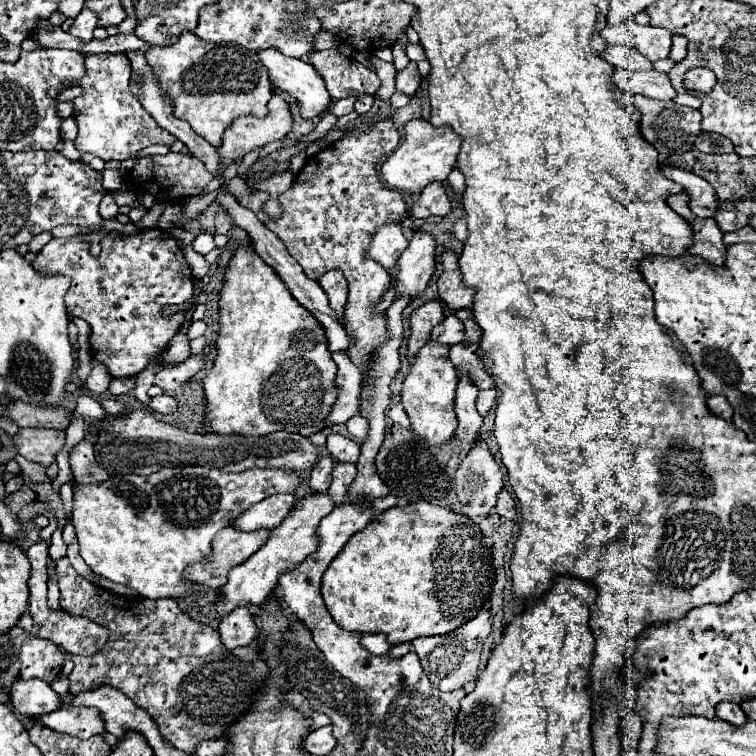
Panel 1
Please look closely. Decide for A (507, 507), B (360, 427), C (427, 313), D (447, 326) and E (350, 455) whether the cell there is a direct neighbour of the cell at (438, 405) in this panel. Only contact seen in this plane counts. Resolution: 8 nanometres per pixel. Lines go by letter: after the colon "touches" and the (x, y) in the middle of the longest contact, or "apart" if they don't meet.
A: apart
B: apart
C: touches (419, 350)
D: touches (440, 342)
E: apart

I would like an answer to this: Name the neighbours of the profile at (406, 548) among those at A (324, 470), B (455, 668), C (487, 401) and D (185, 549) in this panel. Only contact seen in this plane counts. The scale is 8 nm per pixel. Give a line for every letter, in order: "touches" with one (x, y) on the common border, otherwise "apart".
A: apart
B: touches (454, 628)
C: apart
D: apart

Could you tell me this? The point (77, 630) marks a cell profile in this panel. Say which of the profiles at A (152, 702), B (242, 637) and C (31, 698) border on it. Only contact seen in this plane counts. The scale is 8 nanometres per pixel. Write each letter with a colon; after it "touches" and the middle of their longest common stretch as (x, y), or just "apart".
A: touches (93, 622)
B: apart
C: apart

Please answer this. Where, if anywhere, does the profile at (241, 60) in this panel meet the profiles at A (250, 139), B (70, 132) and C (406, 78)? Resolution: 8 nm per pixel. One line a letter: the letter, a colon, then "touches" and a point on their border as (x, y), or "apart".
A: touches (246, 115)
B: apart
C: apart

